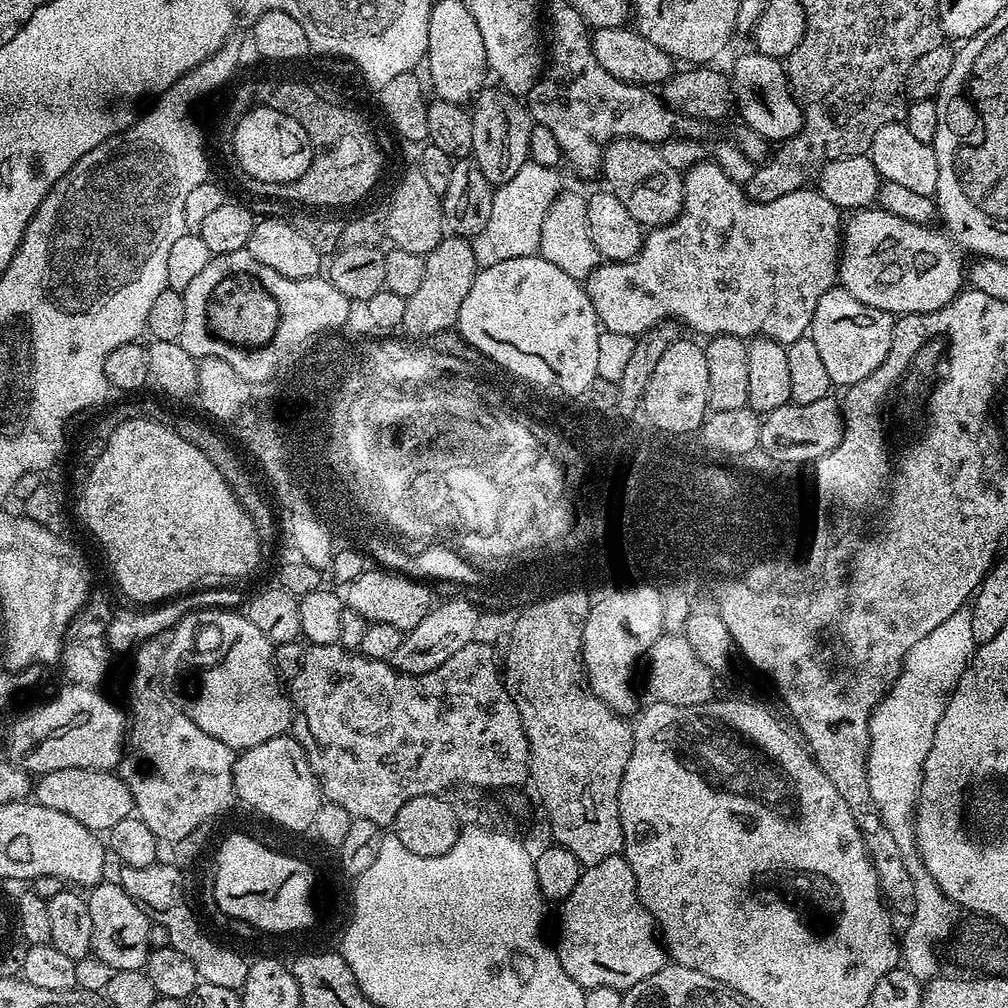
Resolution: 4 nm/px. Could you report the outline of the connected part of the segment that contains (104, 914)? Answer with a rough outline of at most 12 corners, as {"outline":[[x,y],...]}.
{"outline":[[120,883],[86,896],[93,953],[117,972],[148,963],[153,923]]}

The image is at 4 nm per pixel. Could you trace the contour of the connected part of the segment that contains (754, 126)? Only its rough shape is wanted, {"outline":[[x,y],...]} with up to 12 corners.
{"outline":[[749,50],[730,79],[743,127],[769,142],[804,114],[777,57]]}

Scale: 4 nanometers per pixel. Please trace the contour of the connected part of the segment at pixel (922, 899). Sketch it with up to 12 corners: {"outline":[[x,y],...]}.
{"outline":[[971,611],[914,642],[868,719],[868,781],[914,878],[902,967],[941,975],[956,903],[920,861],[934,730],[977,647]]}

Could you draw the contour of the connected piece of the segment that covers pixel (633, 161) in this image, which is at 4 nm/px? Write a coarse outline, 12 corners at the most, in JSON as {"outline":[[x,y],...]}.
{"outline":[[634,138],[604,151],[607,191],[645,229],[682,210],[681,169]]}

